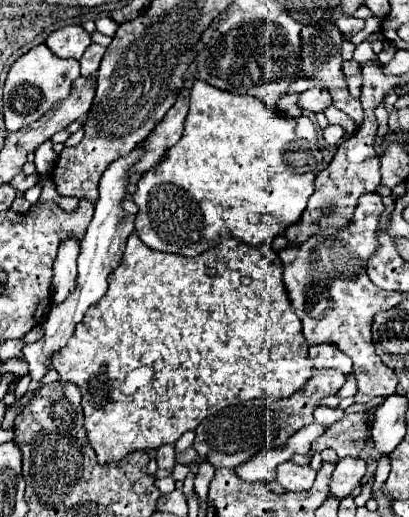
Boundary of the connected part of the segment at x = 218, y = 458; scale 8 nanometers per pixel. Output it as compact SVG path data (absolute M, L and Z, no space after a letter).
M316 369L314 375L310 377L308 385L300 389L300 393L294 393L292 397L278 399L272 403L252 399L244 401L240 405L232 405L228 409L220 409L212 417L206 417L198 427L196 427L196 441L194 449L202 457L202 461L210 461L216 469L218 467L236 467L248 457L256 455L260 449L270 449L270 447L280 447L284 445L298 429L306 427L312 423L312 413L316 405L328 397L336 395L338 389L344 385L346 377L338 369Z

